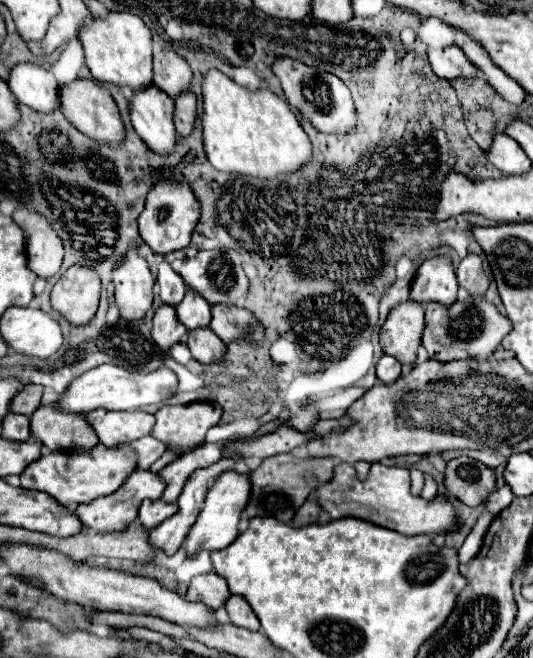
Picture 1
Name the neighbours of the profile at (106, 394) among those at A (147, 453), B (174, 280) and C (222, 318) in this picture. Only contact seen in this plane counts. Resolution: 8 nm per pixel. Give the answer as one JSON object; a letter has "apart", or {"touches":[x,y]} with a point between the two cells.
{"A":"apart","B":"apart","C":"apart"}

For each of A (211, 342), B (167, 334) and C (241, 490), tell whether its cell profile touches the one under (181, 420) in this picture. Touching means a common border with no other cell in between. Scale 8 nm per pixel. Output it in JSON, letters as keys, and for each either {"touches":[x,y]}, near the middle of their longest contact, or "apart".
{"A":"apart","B":"apart","C":"apart"}

